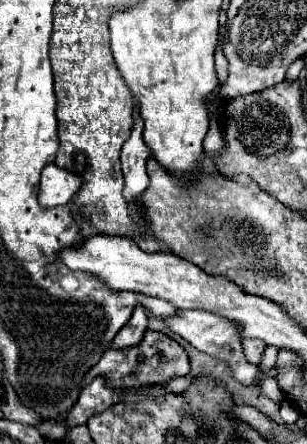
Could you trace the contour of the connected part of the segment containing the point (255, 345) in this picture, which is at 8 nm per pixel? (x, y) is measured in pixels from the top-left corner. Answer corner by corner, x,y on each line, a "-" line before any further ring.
249,338
243,340
243,352
251,364
259,364
263,350
265,350
265,344
261,344
261,340
249,340

